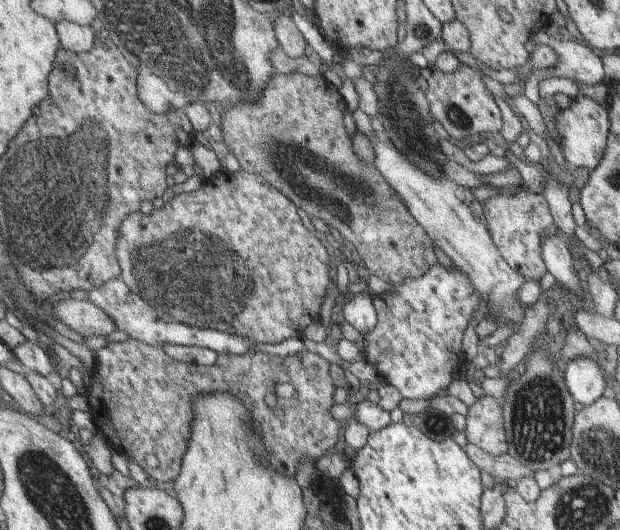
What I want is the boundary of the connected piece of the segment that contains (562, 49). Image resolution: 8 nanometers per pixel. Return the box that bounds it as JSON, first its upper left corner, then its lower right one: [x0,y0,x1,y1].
[524,31,603,98]

